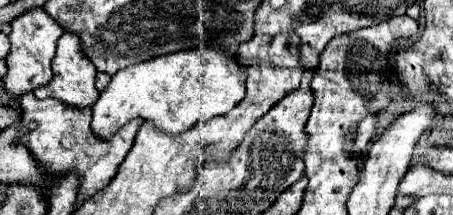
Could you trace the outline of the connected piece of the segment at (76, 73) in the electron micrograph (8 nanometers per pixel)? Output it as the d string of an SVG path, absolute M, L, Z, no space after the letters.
M61 36L57 42L57 54L53 58L53 80L45 86L45 88L37 88L37 92L33 92L37 98L57 98L67 106L73 108L89 108L97 102L99 92L95 88L95 74L97 70L93 68L93 64L89 64L89 60L85 60L85 56L81 56L79 48L77 48L77 36Z

